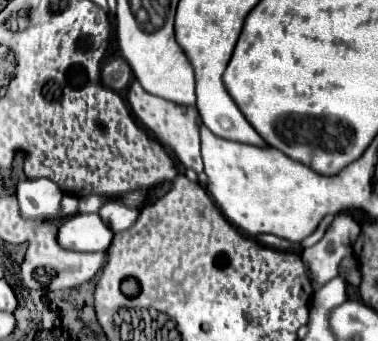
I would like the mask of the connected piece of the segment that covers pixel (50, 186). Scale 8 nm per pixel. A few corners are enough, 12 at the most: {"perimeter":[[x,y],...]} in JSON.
{"perimeter":[[26,179],[16,191],[20,215],[54,219],[62,191],[50,179]]}

